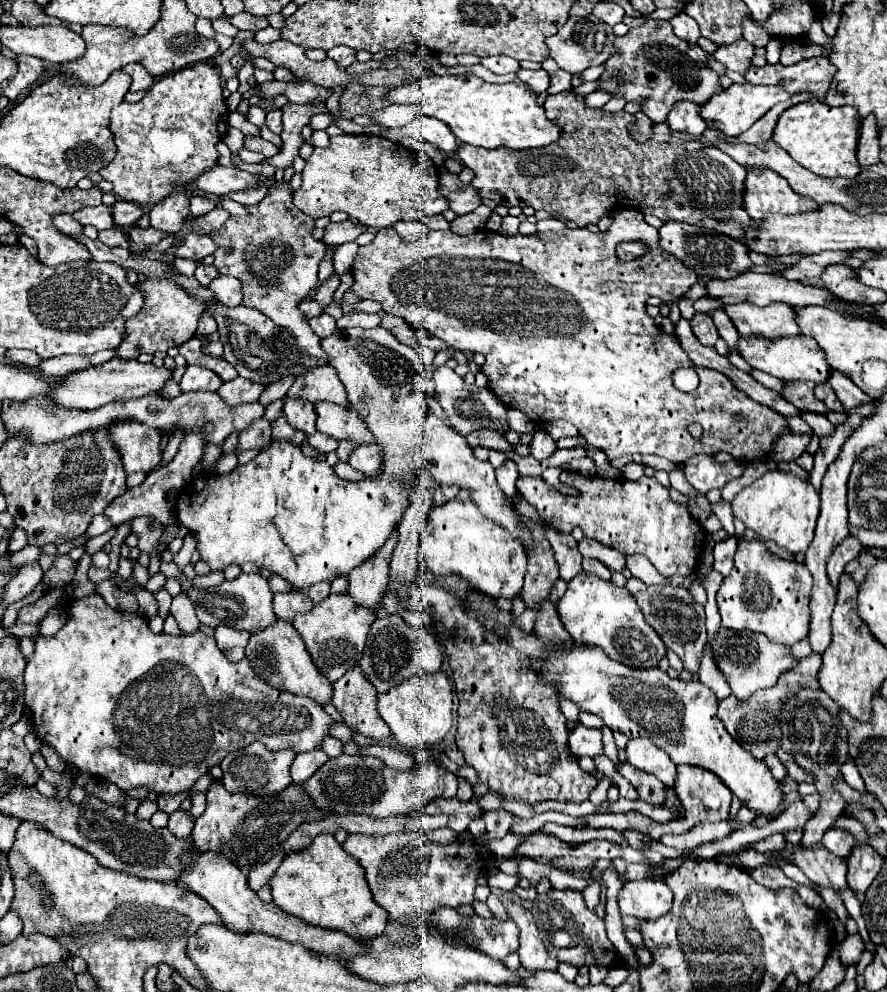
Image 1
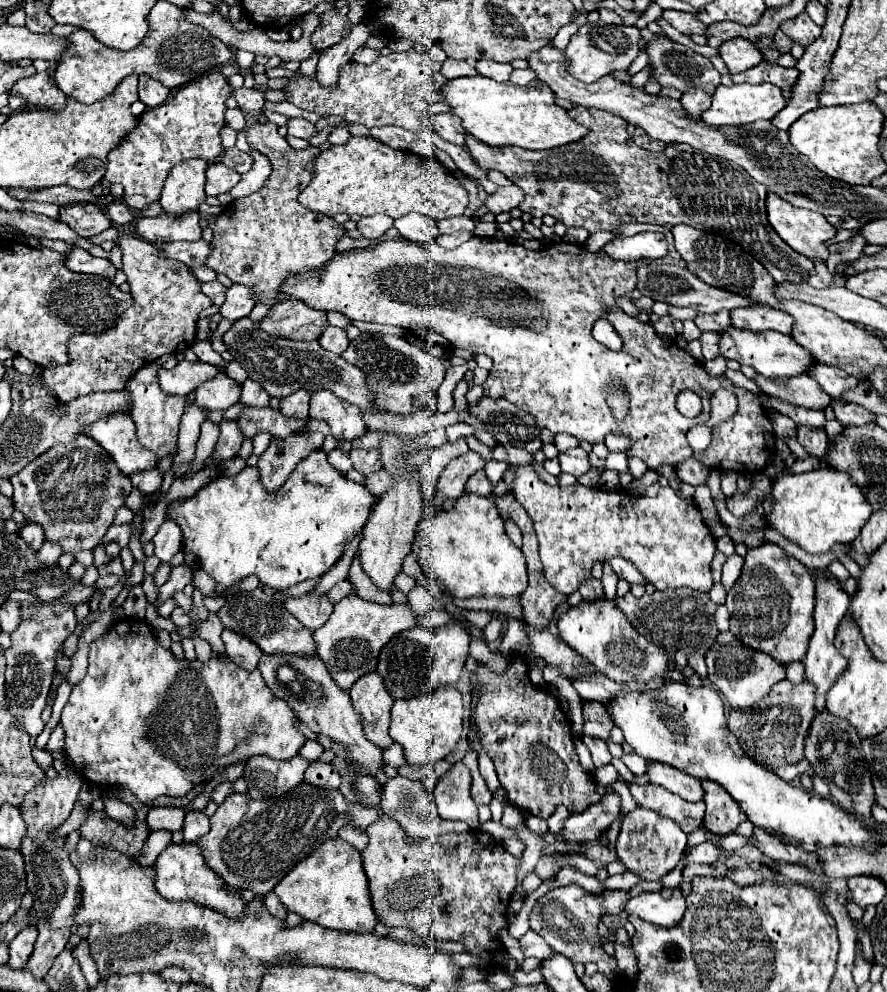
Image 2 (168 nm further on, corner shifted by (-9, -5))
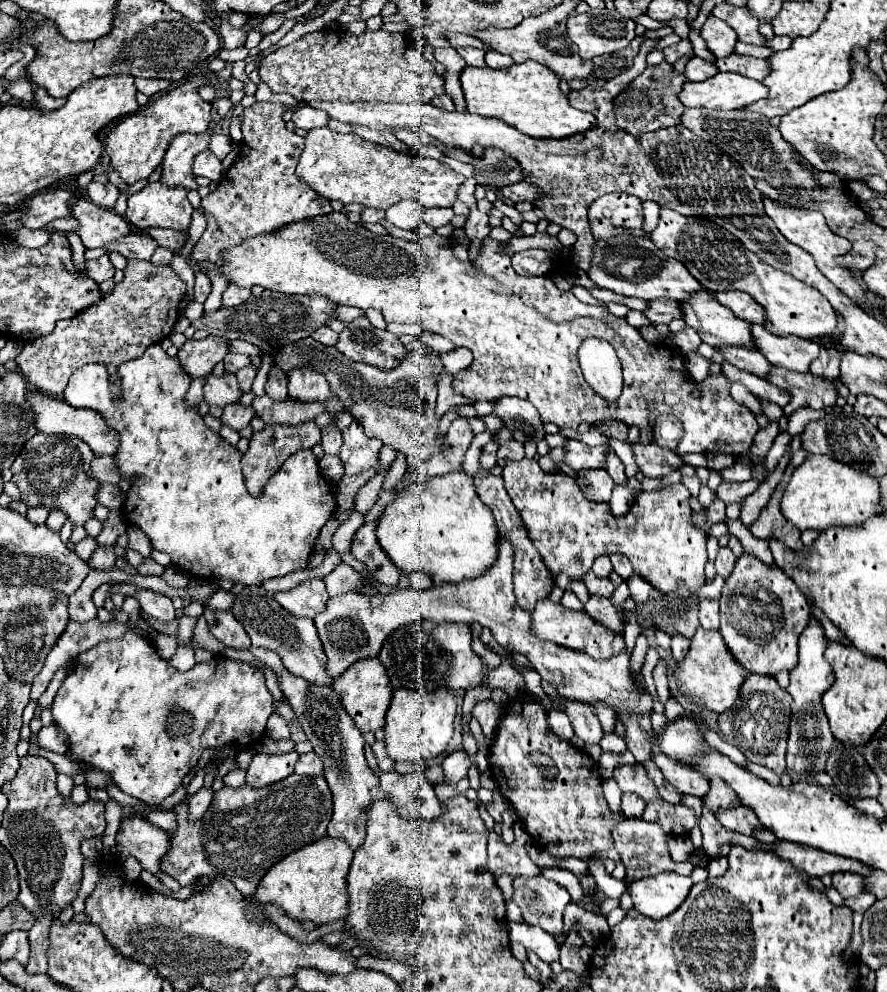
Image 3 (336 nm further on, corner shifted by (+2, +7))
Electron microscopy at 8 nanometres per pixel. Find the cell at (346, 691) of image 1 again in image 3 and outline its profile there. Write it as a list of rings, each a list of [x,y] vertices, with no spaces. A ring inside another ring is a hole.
[[[364,658],[356,664],[352,664],[344,674],[340,674],[332,688],[340,696],[342,708],[348,712],[348,716],[354,720],[356,728],[362,732],[376,732],[384,726],[384,714],[390,708],[392,700],[392,684],[386,674],[384,664],[378,658]]]

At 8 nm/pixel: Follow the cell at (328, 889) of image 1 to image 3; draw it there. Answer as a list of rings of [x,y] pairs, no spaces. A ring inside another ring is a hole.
[[[330,836],[316,840],[316,844],[308,844],[280,860],[280,864],[274,864],[264,874],[264,880],[260,880],[254,900],[260,904],[274,904],[282,908],[292,920],[310,920],[316,926],[344,918],[348,914],[346,874],[352,856],[354,852],[344,840]]]

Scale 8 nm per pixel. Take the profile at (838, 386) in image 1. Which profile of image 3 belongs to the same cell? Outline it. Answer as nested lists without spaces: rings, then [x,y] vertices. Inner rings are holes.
[[[760,324],[750,326],[754,348],[774,366],[794,372],[808,372],[808,366],[818,358],[818,344],[798,336],[776,336]]]

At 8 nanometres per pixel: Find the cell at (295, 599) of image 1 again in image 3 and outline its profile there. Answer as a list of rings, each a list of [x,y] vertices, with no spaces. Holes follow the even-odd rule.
[[[314,578],[302,582],[292,590],[276,592],[276,602],[298,618],[314,618],[318,612],[326,610],[328,592],[324,582],[320,578]]]

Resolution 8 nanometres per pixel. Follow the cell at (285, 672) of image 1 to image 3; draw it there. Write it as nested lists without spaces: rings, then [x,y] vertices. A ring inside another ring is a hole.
[[[250,646],[250,652],[262,664],[270,666],[278,674],[280,688],[282,688],[282,694],[286,696],[286,702],[298,716],[300,726],[306,732],[306,738],[312,744],[314,752],[324,762],[324,778],[326,778],[326,782],[332,790],[332,798],[334,798],[334,814],[328,824],[328,836],[346,840],[352,850],[360,848],[366,838],[366,808],[376,800],[388,798],[380,790],[378,776],[366,764],[364,738],[362,738],[360,730],[352,724],[352,718],[340,706],[340,698],[336,696],[336,692],[332,688],[312,688],[306,680],[288,676],[284,672],[284,666],[280,664],[280,658],[276,654],[272,654],[268,648]]]

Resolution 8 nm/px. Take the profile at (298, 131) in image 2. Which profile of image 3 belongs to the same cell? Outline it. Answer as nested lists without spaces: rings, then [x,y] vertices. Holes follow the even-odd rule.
[[[306,104],[296,108],[294,116],[292,116],[292,122],[296,124],[296,128],[306,128],[306,130],[324,128],[324,126],[328,126],[328,120],[330,120],[330,116],[324,110],[314,110]]]

